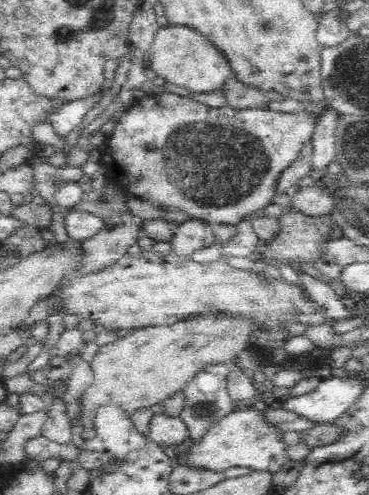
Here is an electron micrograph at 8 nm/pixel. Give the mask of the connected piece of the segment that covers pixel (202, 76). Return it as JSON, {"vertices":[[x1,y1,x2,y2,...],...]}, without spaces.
{"vertices":[[169,26,160,28,149,50,148,66,165,81,187,88,191,92,209,94,222,90,235,72,227,56,206,36,189,27]]}

